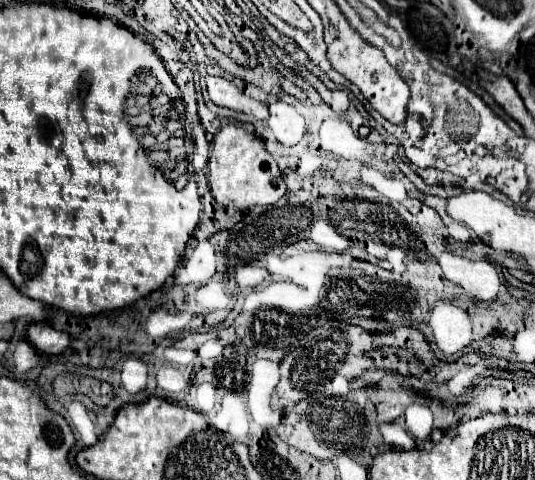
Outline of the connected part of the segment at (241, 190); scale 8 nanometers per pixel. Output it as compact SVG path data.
M234 123L224 125L210 143L210 161L208 161L208 183L212 189L214 199L228 207L230 201L236 203L238 209L250 209L256 205L274 205L280 197L286 195L286 183L282 177L282 171L278 169L278 163L272 159L272 155L266 151L266 145L260 137L248 133L242 127L236 127Z

